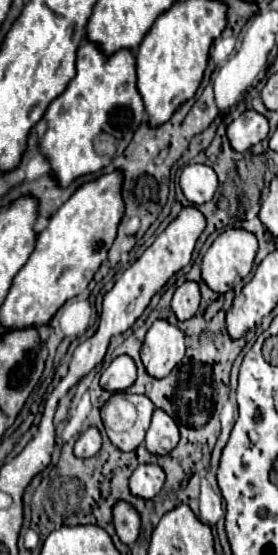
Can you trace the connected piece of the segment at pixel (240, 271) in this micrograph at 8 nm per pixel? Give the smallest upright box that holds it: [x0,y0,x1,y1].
[201,230,257,294]

